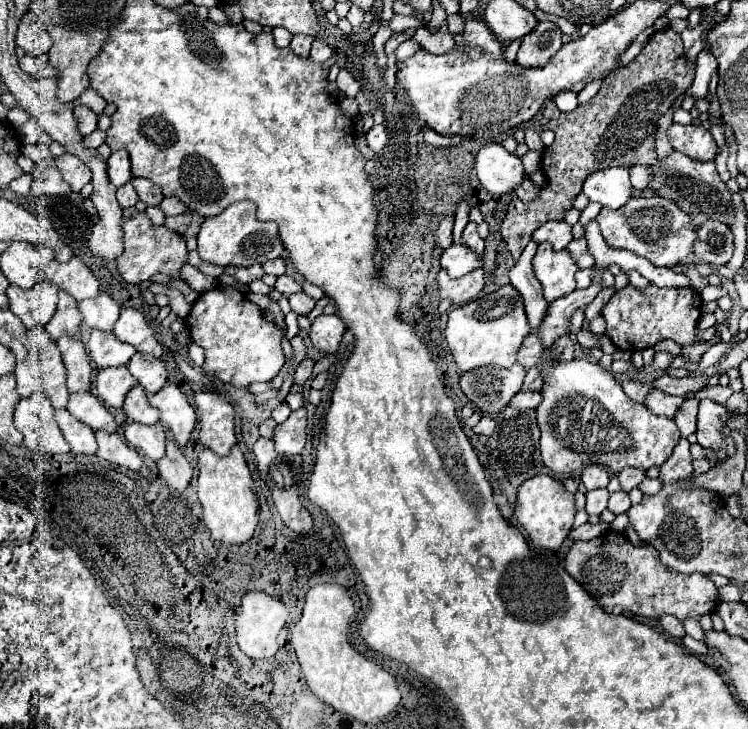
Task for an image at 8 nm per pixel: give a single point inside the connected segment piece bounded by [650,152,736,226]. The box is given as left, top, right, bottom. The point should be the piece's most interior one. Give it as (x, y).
(675, 177)

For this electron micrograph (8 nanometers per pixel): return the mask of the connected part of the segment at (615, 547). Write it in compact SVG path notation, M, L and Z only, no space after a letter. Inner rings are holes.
M606 530L594 540L576 540L566 554L566 572L578 580L584 590L588 590L604 608L622 606L634 614L660 618L664 614L672 614L680 620L694 618L698 620L702 614L712 614L718 604L718 588L704 574L684 576L676 570L662 566L658 552L644 544L634 546L624 532Z

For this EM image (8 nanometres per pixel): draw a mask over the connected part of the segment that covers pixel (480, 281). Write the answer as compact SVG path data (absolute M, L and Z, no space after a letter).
M442 268L438 272L438 288L440 288L440 298L450 298L456 306L462 306L478 296L478 292L484 288L484 278L482 270L474 270L462 278L452 280L446 270Z

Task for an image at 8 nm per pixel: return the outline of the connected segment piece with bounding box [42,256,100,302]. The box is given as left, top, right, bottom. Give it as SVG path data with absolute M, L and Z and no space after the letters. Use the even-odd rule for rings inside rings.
M72 256L68 262L50 260L42 276L72 294L78 302L84 298L94 298L100 292L98 280L78 256Z

